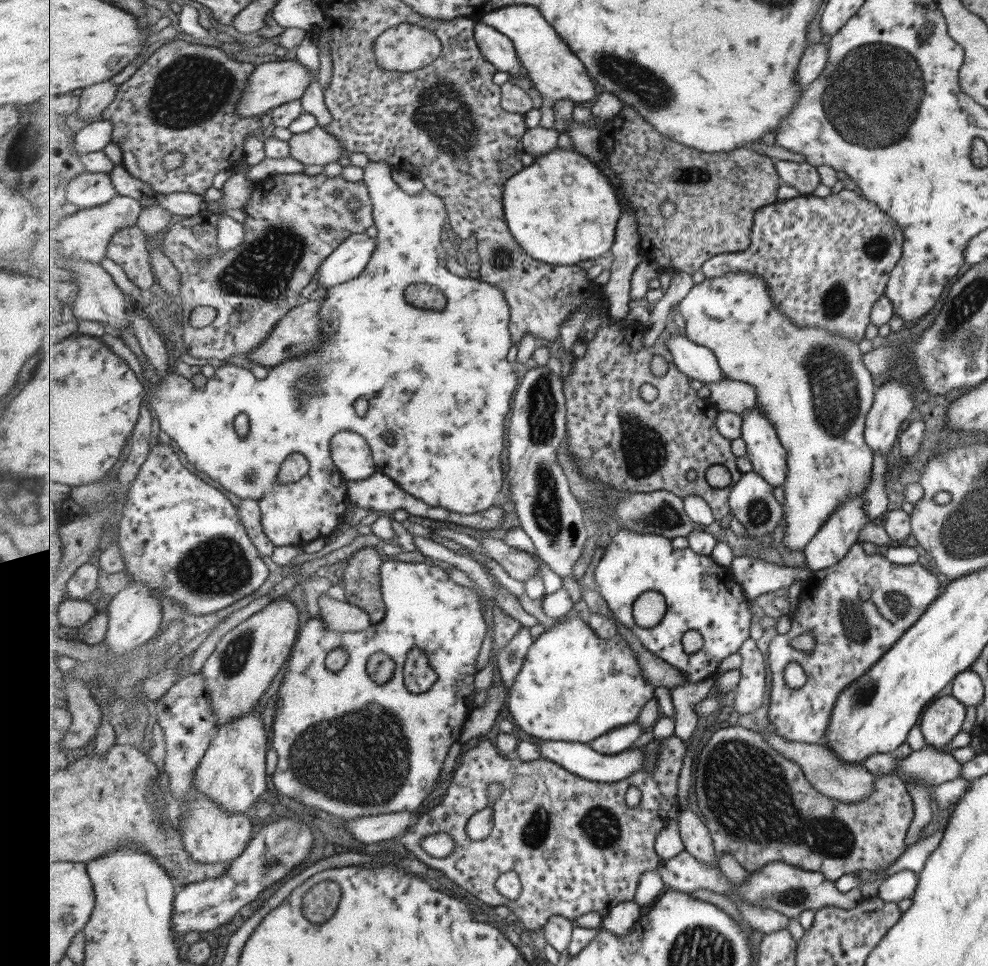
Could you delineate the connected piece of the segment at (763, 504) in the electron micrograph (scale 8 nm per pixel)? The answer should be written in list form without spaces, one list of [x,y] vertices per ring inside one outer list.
[[[754,470],[742,473],[742,477],[737,484],[732,485],[730,494],[730,507],[732,515],[734,515],[747,534],[764,536],[768,539],[769,534],[783,524],[783,516],[785,513],[782,502],[775,498],[775,487],[767,482],[758,472]]]

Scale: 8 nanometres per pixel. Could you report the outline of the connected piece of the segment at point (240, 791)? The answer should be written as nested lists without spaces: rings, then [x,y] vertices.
[[[257,709],[240,714],[236,720],[219,727],[198,768],[194,786],[228,812],[252,814],[253,804],[267,792],[267,728]]]

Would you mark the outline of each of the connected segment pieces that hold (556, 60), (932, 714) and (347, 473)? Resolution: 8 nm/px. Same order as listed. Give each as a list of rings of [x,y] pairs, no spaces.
[[[513,5],[494,10],[481,17],[482,21],[494,26],[499,32],[506,34],[516,46],[522,65],[529,72],[529,77],[542,97],[542,119],[540,126],[553,129],[555,112],[553,106],[568,98],[575,104],[591,102],[598,98],[597,83],[590,75],[583,61],[570,49],[561,35],[536,6]]]
[[[944,695],[929,704],[921,714],[919,728],[926,744],[939,750],[951,742],[960,731],[965,717],[965,706],[951,695]]]
[[[341,431],[331,442],[332,458],[347,480],[365,480],[379,472],[371,444],[353,431]]]

